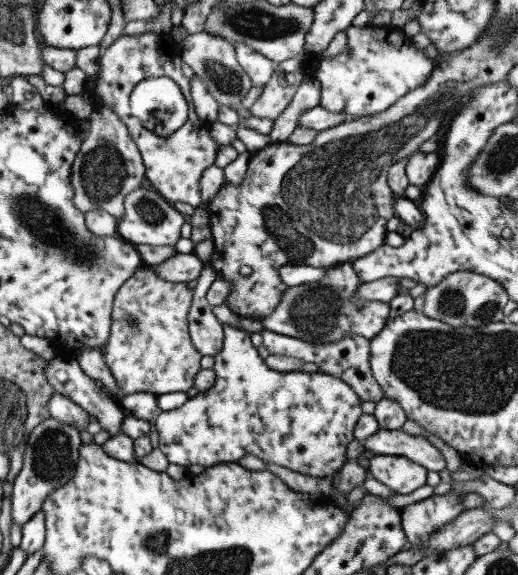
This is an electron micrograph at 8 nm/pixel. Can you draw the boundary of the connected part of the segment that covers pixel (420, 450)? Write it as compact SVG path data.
M378 430L361 445L375 455L399 455L421 464L427 471L441 472L446 469L443 454L425 437L410 436L400 430Z

